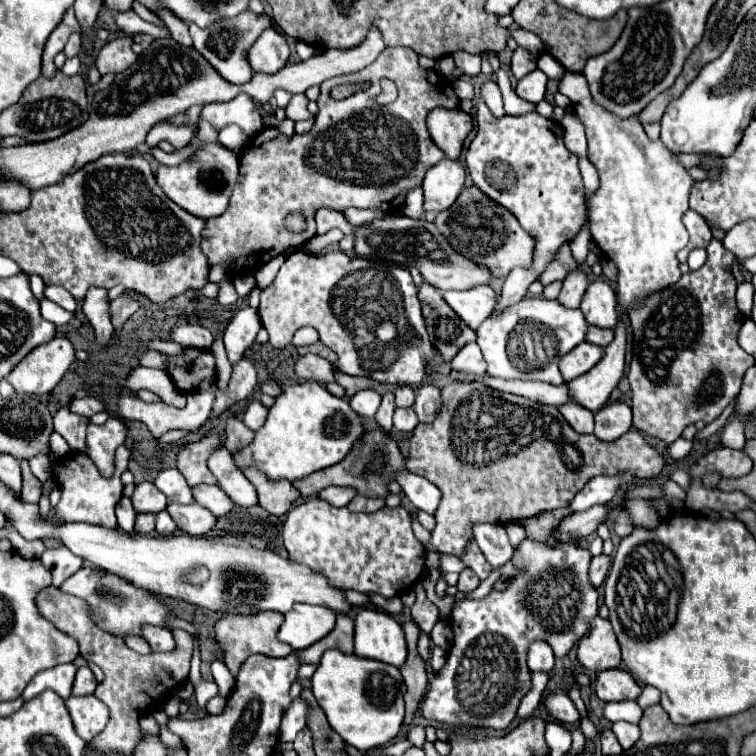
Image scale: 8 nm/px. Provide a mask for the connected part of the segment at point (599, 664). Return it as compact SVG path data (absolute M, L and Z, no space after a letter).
M595 617L577 649L579 663L591 671L615 669L621 665L621 651L609 619Z

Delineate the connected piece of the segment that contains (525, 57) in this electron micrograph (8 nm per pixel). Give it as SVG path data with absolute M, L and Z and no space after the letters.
M517 47L513 53L513 61L511 61L511 71L517 79L523 79L527 73L531 73L533 69L537 69L537 55Z

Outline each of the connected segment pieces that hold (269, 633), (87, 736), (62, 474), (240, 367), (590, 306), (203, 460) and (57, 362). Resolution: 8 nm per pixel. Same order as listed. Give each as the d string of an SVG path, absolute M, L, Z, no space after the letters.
M263 611L259 615L223 615L217 625L215 625L215 637L221 645L221 651L223 651L223 663L225 667L231 671L233 677L237 677L239 673L239 667L245 663L245 659L249 655L255 655L255 653L261 653L261 655L267 655L267 657L287 657L293 649L291 645L287 643L281 643L277 639L277 631L283 623L283 615L281 613L273 613L273 611Z
M87 695L87 697L69 697L65 701L75 731L79 733L79 737L83 741L91 741L95 735L99 735L103 731L103 727L107 725L109 719L109 711L105 707L105 703L101 703L95 695Z
M121 445L115 455L115 475L111 479L105 479L99 475L95 463L87 455L67 453L67 455L59 457L57 467L55 467L55 477L57 477L55 481L61 487L61 501L55 507L57 519L63 519L67 523L83 521L83 523L95 523L95 525L103 525L103 527L117 527L115 505L123 497L121 475L123 475L123 471L127 471L129 459L131 459L131 451L125 445Z
M239 361L237 365L233 365L233 373L231 373L227 389L225 391L217 389L215 393L215 403L213 403L209 419L219 417L229 407L233 407L237 401L247 399L251 391L255 389L255 385L257 385L257 371L251 361Z
M593 281L583 295L581 311L589 325L613 329L615 321L619 319L617 295L615 295L613 287L605 281Z
M209 435L203 437L199 441L187 443L179 455L177 455L177 469L183 473L183 477L187 479L187 483L191 487L201 485L201 483L209 483L209 485L217 485L217 479L213 477L213 473L207 467L207 459L211 457L213 451L217 451L223 445L221 437L217 435Z
M55 337L49 343L35 347L35 351L29 351L5 379L17 393L47 395L61 381L75 359L71 341L65 337Z

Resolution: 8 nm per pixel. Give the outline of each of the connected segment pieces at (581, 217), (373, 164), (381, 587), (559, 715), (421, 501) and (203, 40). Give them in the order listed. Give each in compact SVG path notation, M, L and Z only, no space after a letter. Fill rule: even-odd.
M481 95L471 97L471 101L477 113L477 135L465 153L467 171L473 183L489 199L509 209L519 225L535 239L531 267L515 267L503 283L495 309L495 313L499 313L527 295L529 285L539 279L545 267L555 259L561 245L573 241L585 225L583 179L579 157L563 145L563 129L559 123L539 115L537 111L497 119L491 115Z
M395 47L385 49L375 63L361 69L359 73L333 77L325 83L321 83L321 95L317 99L317 115L315 125L305 135L281 135L277 133L269 141L261 141L261 131L255 133L247 145L243 147L239 155L239 177L229 201L229 207L223 215L211 217L205 221L205 229L201 231L201 251L207 257L209 265L221 265L225 263L227 269L233 273L255 273L265 261L277 257L287 247L297 247L301 243L307 243L315 235L315 219L313 215L321 209L333 209L333 211L345 211L347 207L357 209L401 209L405 203L405 195L409 189L423 183L423 177L427 169L437 165L445 153L437 149L437 145L431 141L425 117L431 109L443 107L455 109L459 107L459 97L453 91L453 85L447 77L439 75L435 69L423 69L419 67L419 55L407 47ZM379 79L391 79L397 89L399 97L391 105L379 105L375 101ZM369 81L371 89L355 93L349 99L335 101L329 91L335 85L343 83L363 83ZM289 211L303 211L307 217L307 229L299 235L289 233L283 227L283 219Z
M311 497L299 505L293 505L283 525L283 543L289 551L289 559L321 571L335 587L353 589L365 595L377 593L383 597L395 597L403 589L411 589L425 573L425 547L411 529L411 517L405 507L383 507L375 513L351 513L347 507L333 507L321 497Z
M557 689L557 691L553 691L553 693L549 693L545 697L545 709L551 715L551 719L555 719L555 721L559 721L563 725L573 725L573 723L577 723L581 719L577 707L567 697L567 693L561 691L561 689Z
M399 471L395 475L395 481L401 485L405 495L409 497L409 501L415 505L415 509L425 511L429 515L433 515L437 511L441 495L433 483L429 483L421 475L415 475L409 471Z
M245 11L243 15L237 15L235 19L223 19L219 23L213 23L207 29L199 29L195 25L189 27L191 37L193 37L193 47L215 67L215 71L227 79L229 83L245 83L253 77L253 69L247 61L247 51L249 47L257 41L263 29L273 27L273 21L269 15L255 15L251 11Z

